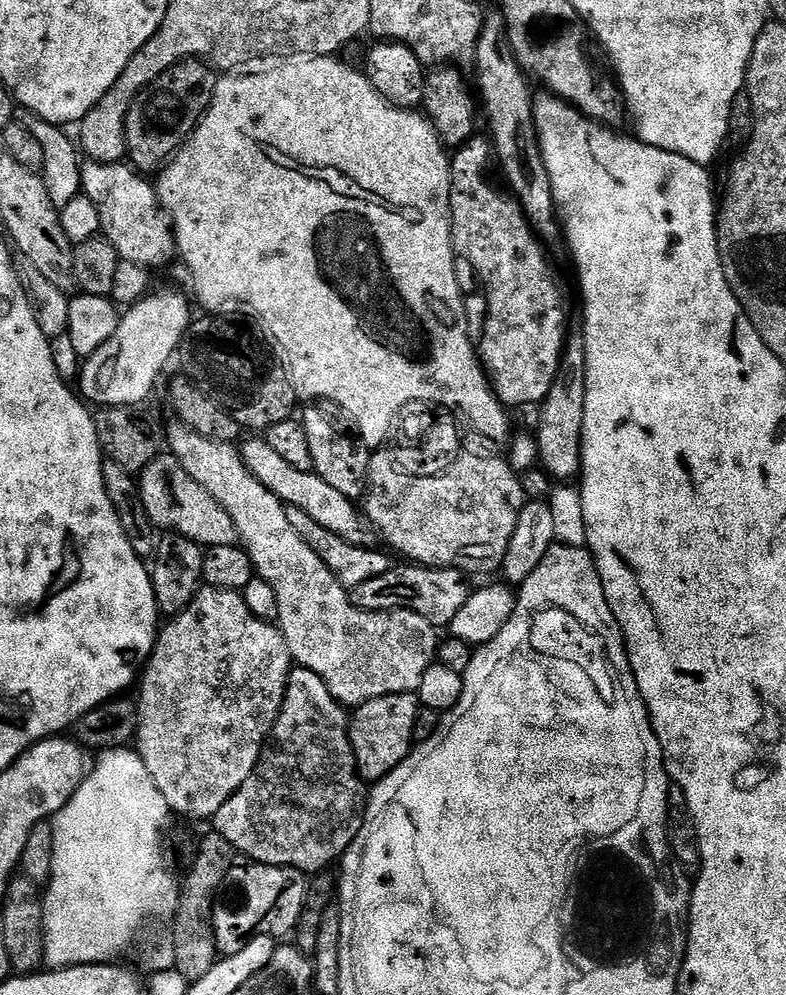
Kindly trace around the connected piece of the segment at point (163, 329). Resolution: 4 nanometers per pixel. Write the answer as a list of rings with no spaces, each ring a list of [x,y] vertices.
[[[168,288],[165,292],[153,291],[137,304],[131,305],[128,312],[119,317],[116,333],[109,338],[92,356],[83,361],[78,377],[78,392],[89,405],[126,408],[140,406],[140,403],[156,388],[156,379],[164,372],[168,359],[177,355],[180,341],[188,332],[194,313],[188,309],[188,300],[180,292]]]

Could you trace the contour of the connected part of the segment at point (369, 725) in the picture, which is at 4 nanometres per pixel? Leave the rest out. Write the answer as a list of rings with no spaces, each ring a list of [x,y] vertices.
[[[414,692],[390,694],[359,705],[351,713],[348,737],[354,750],[356,772],[365,782],[377,782],[403,764],[414,747],[414,722],[422,705]]]

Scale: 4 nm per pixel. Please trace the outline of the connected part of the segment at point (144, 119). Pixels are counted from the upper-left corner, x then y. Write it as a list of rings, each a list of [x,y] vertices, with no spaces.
[[[182,60],[179,64],[170,66],[165,70],[156,79],[154,85],[154,92],[157,92],[160,96],[152,96],[149,100],[138,98],[130,106],[126,118],[127,159],[140,170],[145,170],[144,168],[156,170],[165,162],[171,160],[191,136],[192,131],[196,129],[196,125],[200,123],[200,119],[208,111],[208,107],[212,105],[212,97],[216,94],[217,79],[217,73],[203,60]]]

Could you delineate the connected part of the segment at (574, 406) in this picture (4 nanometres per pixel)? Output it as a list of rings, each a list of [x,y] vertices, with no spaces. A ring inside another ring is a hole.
[[[576,342],[576,344],[569,343],[564,350],[564,358],[560,361],[560,375],[556,377],[556,380],[550,386],[550,394],[546,394],[544,403],[539,405],[538,412],[540,417],[536,420],[536,428],[534,427],[534,435],[536,438],[536,445],[538,446],[538,454],[540,455],[538,464],[542,469],[545,468],[550,475],[553,476],[553,481],[556,482],[572,482],[580,475],[580,463],[582,462],[582,418],[584,417],[584,411],[586,410],[586,382],[584,381],[584,367],[586,366],[586,358],[584,357],[584,345],[583,343]]]

